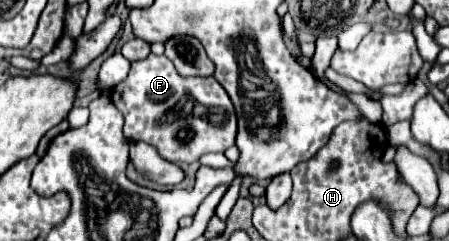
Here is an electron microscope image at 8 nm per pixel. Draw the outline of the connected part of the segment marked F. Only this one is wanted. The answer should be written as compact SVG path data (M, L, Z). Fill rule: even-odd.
M150 54L144 60L132 62L128 78L114 86L112 102L124 114L124 136L132 142L152 144L168 162L194 162L206 152L224 152L234 144L236 112L226 90L212 76L180 76L166 56Z

